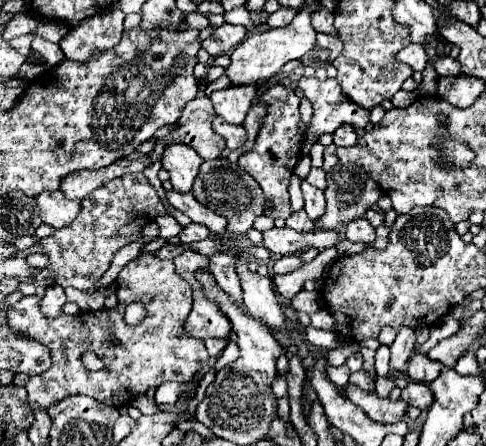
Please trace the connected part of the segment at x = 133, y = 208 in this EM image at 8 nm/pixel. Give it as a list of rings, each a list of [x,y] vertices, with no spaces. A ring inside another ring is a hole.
[[[124,174],[108,184],[96,188],[90,196],[82,200],[80,214],[76,220],[60,230],[54,230],[52,236],[38,242],[38,252],[50,258],[50,264],[44,270],[30,268],[20,264],[22,270],[16,274],[22,282],[34,282],[40,286],[74,286],[78,290],[94,288],[102,274],[110,268],[112,256],[116,250],[130,242],[142,240],[142,230],[148,222],[154,222],[158,216],[166,216],[168,208],[162,204],[154,186],[142,178],[134,180],[134,174]]]

